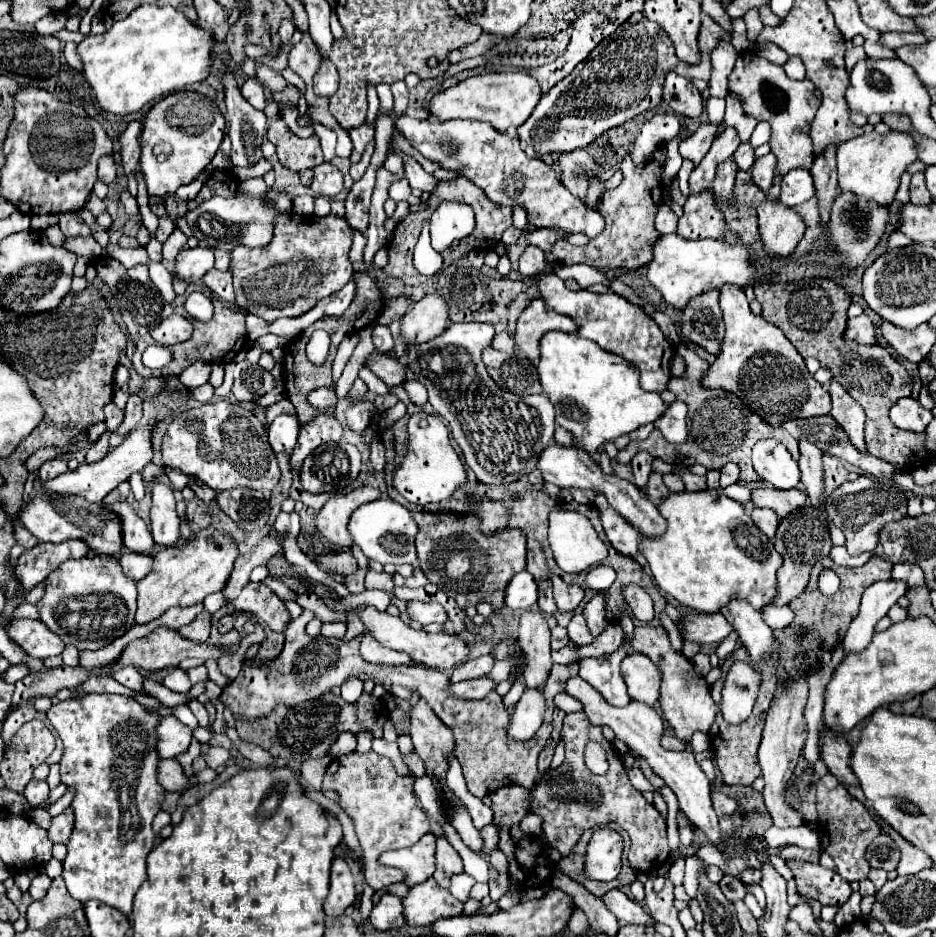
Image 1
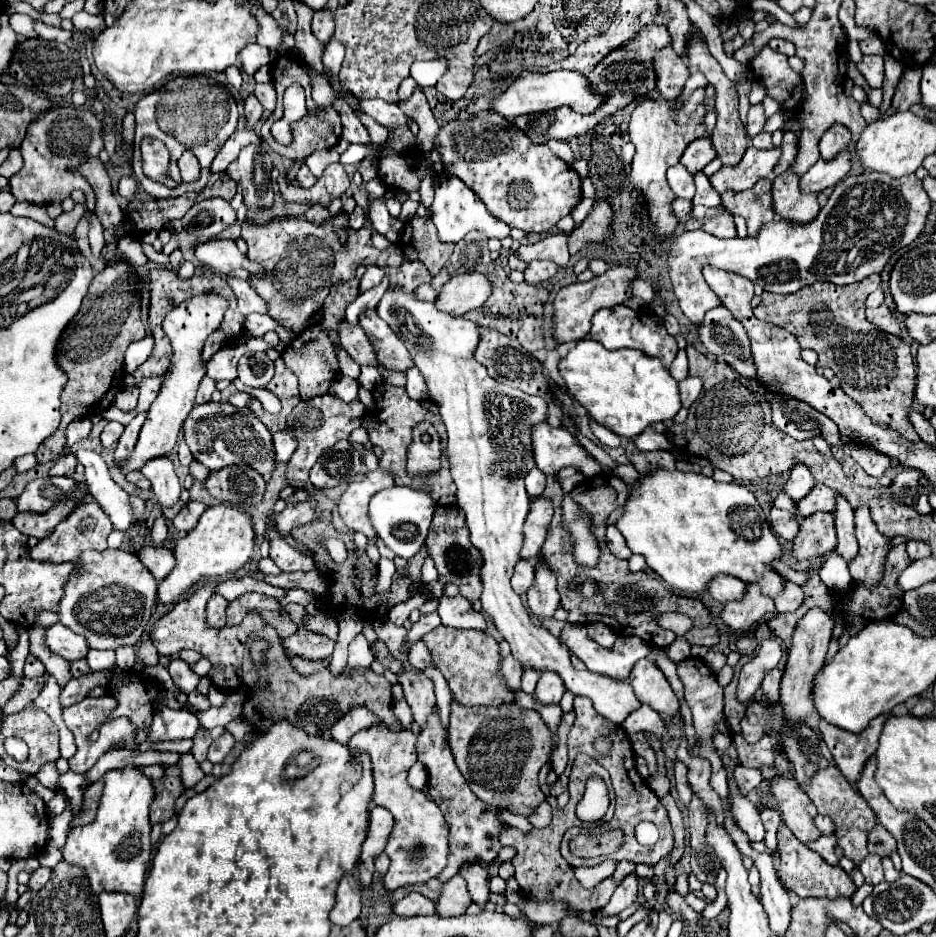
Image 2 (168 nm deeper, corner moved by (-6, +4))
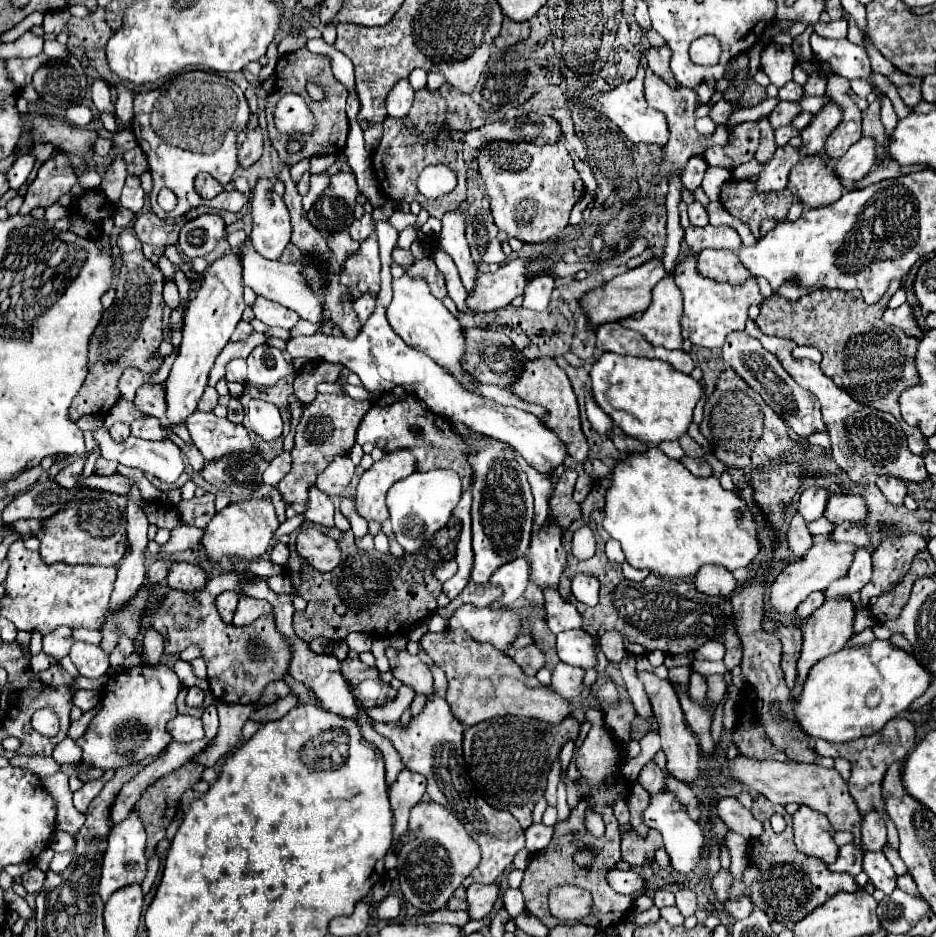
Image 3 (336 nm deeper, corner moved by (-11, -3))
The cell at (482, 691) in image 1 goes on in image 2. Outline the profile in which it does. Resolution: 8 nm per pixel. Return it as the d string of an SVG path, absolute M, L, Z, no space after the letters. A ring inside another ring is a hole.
M511 655L503 659L499 671L501 671L501 675L503 675L503 679L505 679L505 683L507 683L509 689L515 689L515 691L517 691L517 689L521 687L521 673L523 673L523 667L521 667L515 659L511 659Z

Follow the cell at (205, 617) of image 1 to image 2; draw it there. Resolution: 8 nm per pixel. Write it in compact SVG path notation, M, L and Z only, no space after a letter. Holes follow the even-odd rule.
M213 595L207 603L207 625L223 627L225 625L225 607L227 607L227 601L221 595Z

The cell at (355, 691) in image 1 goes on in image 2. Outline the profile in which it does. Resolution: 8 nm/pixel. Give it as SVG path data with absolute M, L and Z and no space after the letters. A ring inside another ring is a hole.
M359 633L351 643L349 643L349 661L347 667L349 669L369 669L373 663L371 659L371 651L369 651L369 643L363 637L363 633Z

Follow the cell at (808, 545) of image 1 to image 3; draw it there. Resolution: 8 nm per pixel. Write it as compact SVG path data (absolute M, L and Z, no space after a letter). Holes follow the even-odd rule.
M842 522L836 526L836 530L830 534L832 540L840 540L840 542L852 542L858 548L870 544L870 536L868 532L862 530L864 522Z

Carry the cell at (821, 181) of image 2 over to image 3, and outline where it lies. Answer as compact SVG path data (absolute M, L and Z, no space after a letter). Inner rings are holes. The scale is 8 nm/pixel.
M862 136L850 150L836 160L834 172L840 180L856 182L864 178L876 164L876 140L872 136Z

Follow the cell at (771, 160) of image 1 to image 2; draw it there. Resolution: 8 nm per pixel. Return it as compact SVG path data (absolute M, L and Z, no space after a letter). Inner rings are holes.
M785 133L783 141L781 141L781 157L777 161L777 165L773 167L773 175L781 175L783 171L787 171L791 167L791 163L795 161L797 155L797 135L795 133Z

